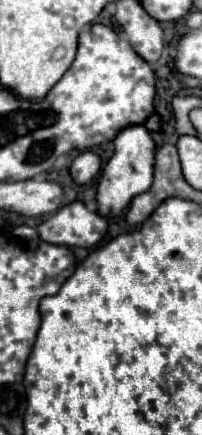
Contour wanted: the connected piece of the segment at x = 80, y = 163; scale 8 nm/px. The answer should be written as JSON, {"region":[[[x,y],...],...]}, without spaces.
{"region":[[[84,151],[74,159],[74,163],[70,167],[70,175],[80,185],[90,183],[90,181],[94,181],[98,177],[100,167],[102,167],[100,157],[94,151]]]}

